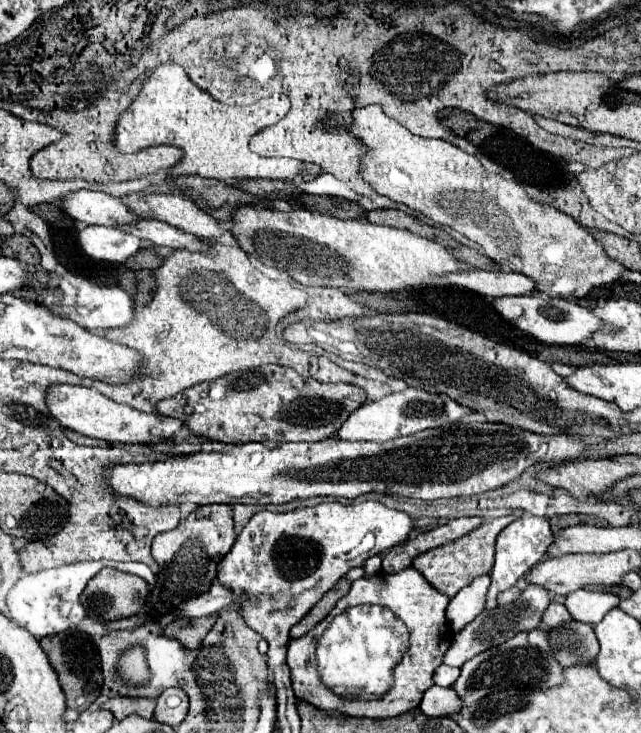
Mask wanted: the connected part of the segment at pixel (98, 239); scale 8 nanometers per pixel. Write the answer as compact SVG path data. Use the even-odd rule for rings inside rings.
M89 225L81 229L77 241L89 257L109 263L125 263L143 247L143 241L139 237L121 231L119 227L101 225Z

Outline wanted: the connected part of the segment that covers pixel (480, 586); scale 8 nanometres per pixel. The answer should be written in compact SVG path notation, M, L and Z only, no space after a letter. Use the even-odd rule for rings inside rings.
M479 577L469 587L463 587L451 599L447 607L447 621L455 633L463 629L467 623L471 623L483 611L489 581L491 581L489 577Z

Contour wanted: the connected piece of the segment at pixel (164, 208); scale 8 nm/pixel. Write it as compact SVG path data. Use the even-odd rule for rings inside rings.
M133 193L133 195L127 195L123 201L141 219L157 219L173 227L191 231L193 235L199 235L203 239L219 239L225 233L231 233L223 229L213 215L199 209L187 195Z

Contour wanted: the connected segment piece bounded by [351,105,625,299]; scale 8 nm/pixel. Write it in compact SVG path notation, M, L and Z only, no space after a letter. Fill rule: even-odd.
M377 105L355 109L353 119L355 119L355 127L351 127L353 135L359 141L367 143L369 147L367 155L363 157L361 175L373 185L377 193L383 193L393 201L405 203L411 209L421 211L439 225L449 225L461 231L471 241L479 243L483 247L483 253L491 257L497 265L505 265L511 271L531 277L541 293L565 299L585 297L591 289L621 279L625 267L613 257L609 257L603 245L581 223L549 205L531 201L519 183L487 171L487 167L475 155L465 153L463 149L449 141L425 139L409 133L403 125L387 117L383 109L379 109Z

